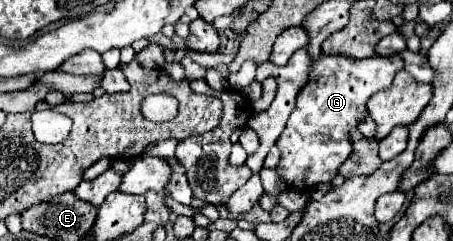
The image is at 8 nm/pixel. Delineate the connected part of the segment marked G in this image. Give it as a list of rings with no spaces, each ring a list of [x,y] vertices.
[[[398,53],[392,57],[368,59],[320,55],[312,63],[308,83],[300,89],[296,107],[278,139],[282,155],[276,171],[286,181],[288,189],[312,191],[316,185],[330,183],[338,175],[340,165],[352,153],[350,129],[358,127],[358,123],[368,115],[368,97],[380,89],[390,87],[394,75],[400,69],[404,69],[404,61]]]

